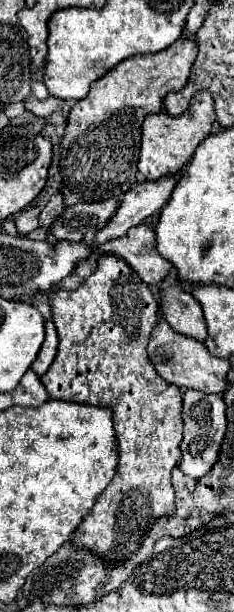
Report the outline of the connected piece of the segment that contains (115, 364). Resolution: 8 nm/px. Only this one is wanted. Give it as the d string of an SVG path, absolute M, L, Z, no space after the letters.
M102 255L98 259L96 271L84 279L82 287L76 291L52 291L50 295L52 321L58 331L58 353L52 367L40 377L52 399L104 405L114 413L114 429L118 433L118 455L120 463L114 479L106 491L98 497L92 511L84 517L74 533L74 545L98 551L102 559L124 561L142 543L146 531L162 515L174 513L174 489L170 483L170 473L178 465L180 439L182 439L182 393L176 385L166 383L156 373L152 361L148 359L146 345L152 329L158 325L158 301L154 299L150 287L116 255Z

